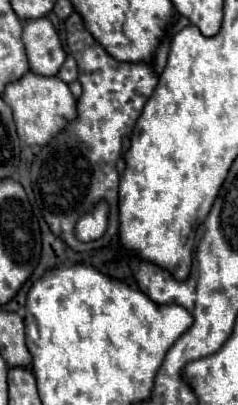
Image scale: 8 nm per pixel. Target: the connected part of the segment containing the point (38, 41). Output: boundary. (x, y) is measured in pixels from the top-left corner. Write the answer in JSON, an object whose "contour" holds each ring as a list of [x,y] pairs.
{"contour":[[[49,18],[25,22],[23,44],[29,58],[29,68],[39,76],[57,76],[65,62],[61,40]]]}

